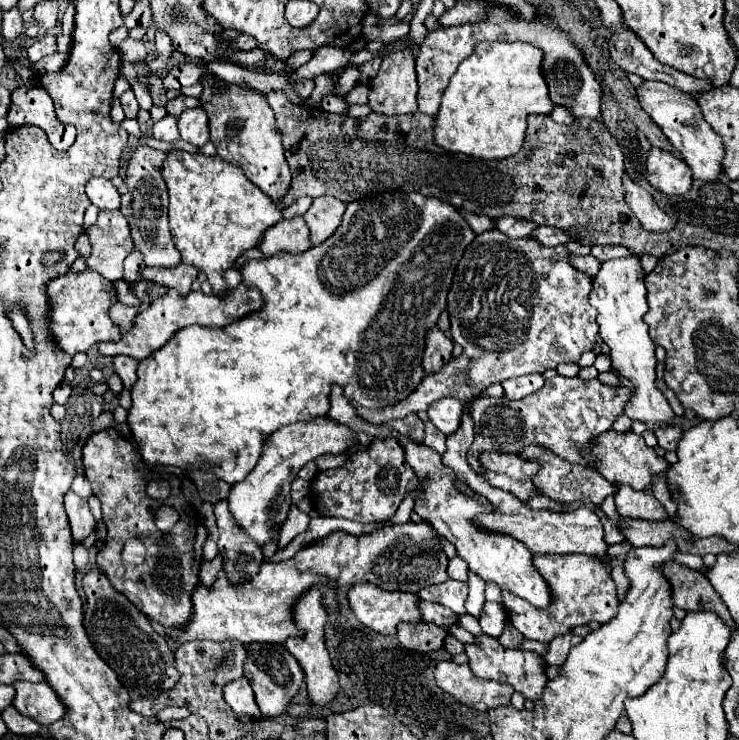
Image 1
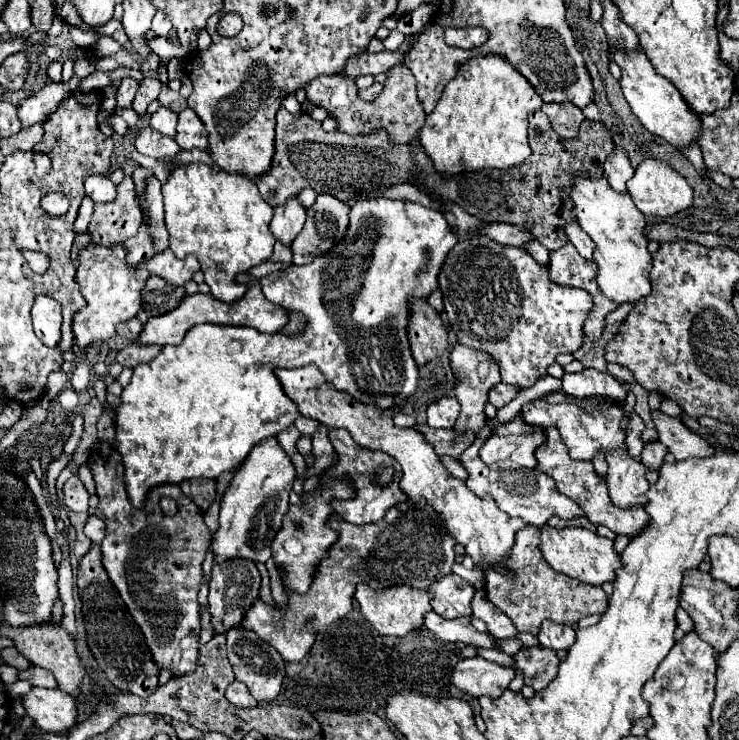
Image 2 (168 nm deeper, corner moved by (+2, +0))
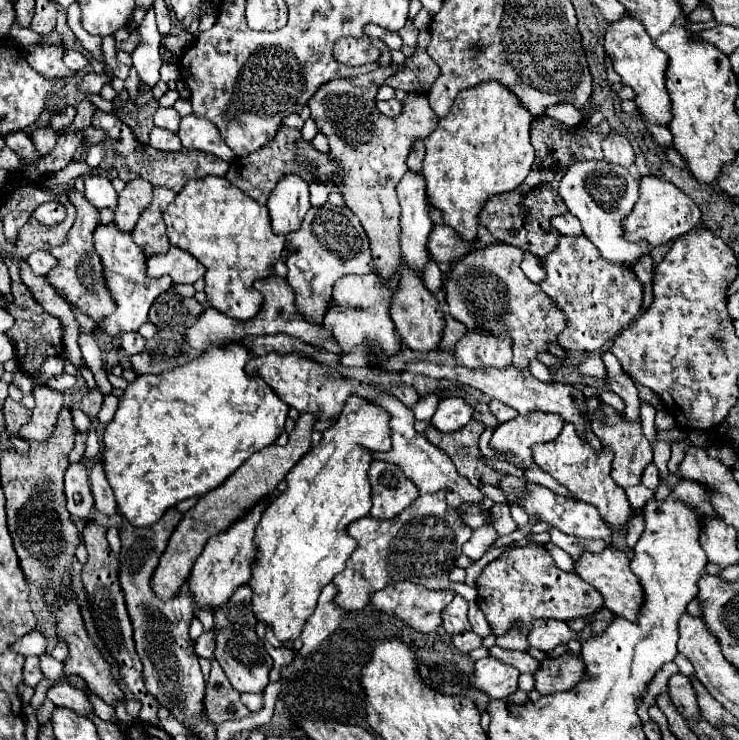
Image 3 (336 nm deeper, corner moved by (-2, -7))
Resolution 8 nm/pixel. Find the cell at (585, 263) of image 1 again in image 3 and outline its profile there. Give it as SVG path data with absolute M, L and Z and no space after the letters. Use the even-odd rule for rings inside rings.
M561 235L557 247L541 259L545 279L539 283L541 291L555 301L563 311L567 327L559 335L557 343L567 351L603 351L605 345L629 327L643 311L643 283L637 279L633 267L621 267L601 259L601 253L585 235L567 237Z

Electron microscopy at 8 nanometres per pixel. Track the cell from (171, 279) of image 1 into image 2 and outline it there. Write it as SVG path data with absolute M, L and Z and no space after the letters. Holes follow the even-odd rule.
M171 250L155 254L145 264L145 268L151 274L169 280L169 284L173 284L173 286L183 286L185 282L189 282L193 278L196 272L201 270L200 263L195 256L189 255L184 260L179 260L179 258L175 258L175 254Z

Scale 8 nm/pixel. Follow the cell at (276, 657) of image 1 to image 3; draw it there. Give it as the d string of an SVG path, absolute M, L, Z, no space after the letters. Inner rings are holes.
M221 629L215 635L215 659L223 667L229 683L239 693L263 693L269 685L269 669L273 665L265 645L255 635L255 629Z

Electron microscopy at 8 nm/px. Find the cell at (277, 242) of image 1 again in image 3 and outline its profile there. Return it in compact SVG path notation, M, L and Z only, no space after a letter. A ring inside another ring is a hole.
M285 175L273 187L267 199L273 231L279 235L287 235L301 227L305 213L309 211L309 187L299 175Z

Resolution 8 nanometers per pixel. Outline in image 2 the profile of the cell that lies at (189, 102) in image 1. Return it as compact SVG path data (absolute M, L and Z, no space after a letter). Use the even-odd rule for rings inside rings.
M167 84L163 86L163 90L161 90L161 94L159 94L159 104L161 106L165 106L165 108L169 108L169 110L173 110L173 112L183 112L185 108L187 108L187 100L179 94L179 92L173 92Z

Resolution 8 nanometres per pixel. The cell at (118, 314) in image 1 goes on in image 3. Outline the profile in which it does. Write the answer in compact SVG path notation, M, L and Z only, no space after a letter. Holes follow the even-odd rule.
M131 331L131 333L123 333L121 335L121 347L127 355L135 355L135 353L141 353L145 351L145 339L137 333L137 331Z

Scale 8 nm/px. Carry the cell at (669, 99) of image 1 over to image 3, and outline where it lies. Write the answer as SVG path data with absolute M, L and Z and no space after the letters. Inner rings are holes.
M623 15L619 21L609 23L603 35L603 49L607 57L611 55L613 69L621 75L623 85L629 85L637 93L635 103L641 111L641 117L645 117L647 121L659 123L659 125L667 125L669 119L673 117L671 107L669 107L671 103L669 93L665 89L665 71L669 65L669 57L653 45L643 23L629 15Z

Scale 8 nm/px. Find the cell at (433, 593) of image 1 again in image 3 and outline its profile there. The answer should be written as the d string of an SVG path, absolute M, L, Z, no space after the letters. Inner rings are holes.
M455 595L455 599L443 609L443 629L449 635L457 635L463 631L471 631L469 619L467 619L467 601L461 595Z

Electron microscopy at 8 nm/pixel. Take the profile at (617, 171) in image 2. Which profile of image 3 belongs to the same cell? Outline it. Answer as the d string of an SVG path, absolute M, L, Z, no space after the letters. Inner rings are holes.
M615 131L603 139L603 153L605 161L621 167L631 167L635 163L635 153L631 149L631 143L627 141L625 135L619 135Z

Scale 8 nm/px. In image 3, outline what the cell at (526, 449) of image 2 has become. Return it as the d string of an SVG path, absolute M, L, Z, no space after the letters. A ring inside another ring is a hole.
M533 411L533 415L517 415L515 419L507 421L507 423L501 423L495 431L493 431L493 439L491 439L491 445L503 453L515 453L523 463L525 463L525 475L527 479L531 479L533 483L539 483L547 489L553 489L555 493L567 497L567 499L573 499L573 493L565 491L565 487L561 487L553 477L549 477L545 471L541 471L535 463L533 463L533 457L531 457L531 447L537 443L537 441L553 441L557 439L557 435L561 433L565 421L563 419L557 419L557 415L541 415L541 411Z

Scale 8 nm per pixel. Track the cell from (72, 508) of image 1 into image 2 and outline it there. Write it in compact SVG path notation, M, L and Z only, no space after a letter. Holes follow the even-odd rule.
M73 474L65 486L63 486L63 500L65 500L65 508L69 512L81 512L81 510L89 510L89 494L83 486L83 482L79 480L77 474Z

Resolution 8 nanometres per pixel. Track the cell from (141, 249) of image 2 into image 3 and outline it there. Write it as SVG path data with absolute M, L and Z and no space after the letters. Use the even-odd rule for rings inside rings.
M155 187L151 207L139 217L133 229L135 243L143 247L147 255L165 253L171 247L167 239L167 227L163 221L163 213L165 213L165 207L173 203L173 199L175 199L175 191L169 191L165 187Z

